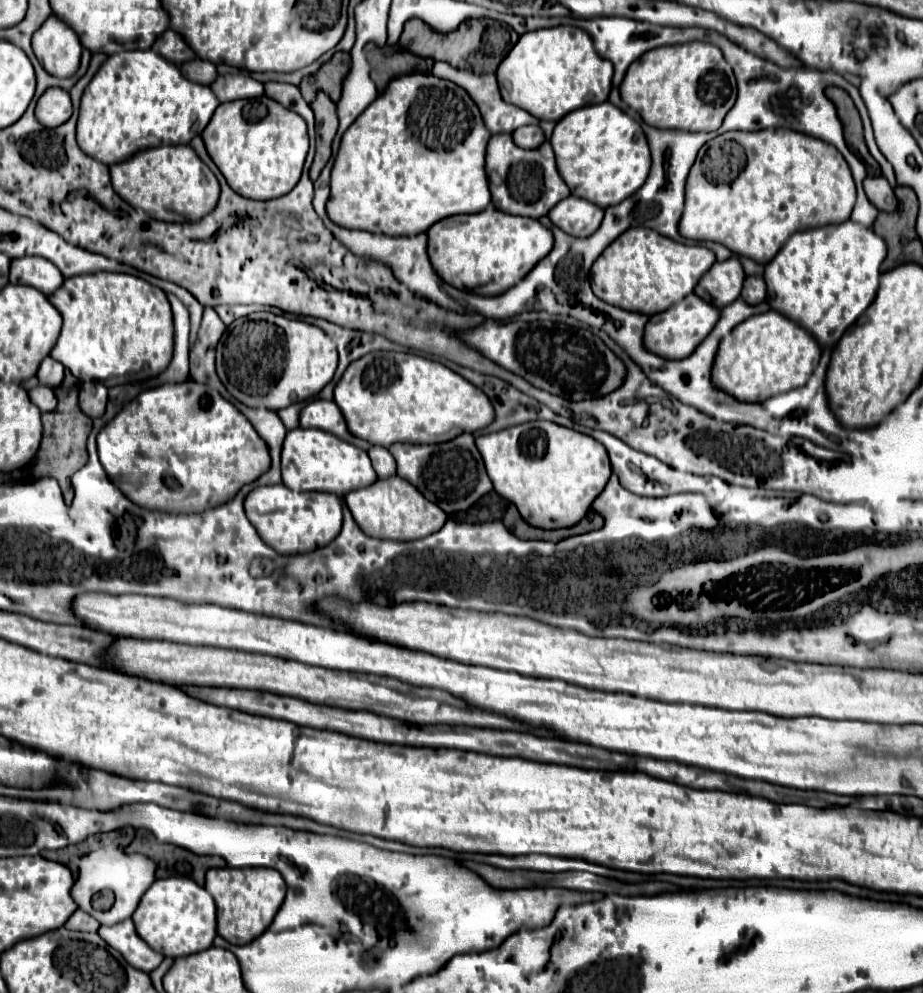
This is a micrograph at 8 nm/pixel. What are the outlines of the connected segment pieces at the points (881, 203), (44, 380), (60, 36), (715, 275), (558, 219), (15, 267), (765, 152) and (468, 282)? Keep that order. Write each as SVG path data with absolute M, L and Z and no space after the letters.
M866 177L864 179L864 191L868 199L880 209L880 211L894 211L898 207L898 199L888 185L886 177Z
M46 357L42 363L40 363L40 369L38 369L38 379L42 385L48 385L48 387L58 387L64 379L64 367L62 363L54 361L52 357Z
M54 15L34 33L32 49L50 75L70 77L78 71L82 55L80 39L70 25Z
M730 257L726 261L716 261L710 271L698 281L694 293L710 301L714 307L722 309L740 297L744 279L746 273L740 261L736 257Z
M570 195L570 197L562 199L558 205L554 205L554 209L548 213L548 217L562 231L566 231L574 237L588 237L600 227L604 209L590 203L588 199Z
M22 257L10 263L10 283L32 285L44 295L52 295L64 283L64 277L48 259Z
M776 127L754 133L734 131L732 141L740 143L744 151L744 167L730 183L706 179L700 163L692 167L680 219L682 237L716 241L736 255L766 265L792 233L842 223L850 217L856 187L848 163L834 145L792 129Z
M488 205L474 215L454 215L434 223L428 231L428 255L438 275L478 295L500 295L520 283L530 269L554 247L554 235L538 219L518 217Z

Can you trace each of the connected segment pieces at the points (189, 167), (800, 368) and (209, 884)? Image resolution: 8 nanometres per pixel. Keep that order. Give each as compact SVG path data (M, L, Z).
M162 145L138 151L110 165L110 177L114 191L122 199L162 221L198 221L214 209L220 195L216 175L190 145Z
M766 311L742 321L722 339L712 369L712 381L728 395L756 403L778 393L802 387L818 365L822 349L818 341L802 329L800 323L782 317L778 311Z
M268 867L210 869L206 875L206 889L216 901L218 935L232 945L246 945L262 935L262 931L266 931L266 927L272 923L286 895L286 883L282 875Z

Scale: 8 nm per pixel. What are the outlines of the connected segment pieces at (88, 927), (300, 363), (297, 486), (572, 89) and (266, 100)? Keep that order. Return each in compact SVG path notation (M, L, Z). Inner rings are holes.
M76 909L76 911L70 915L70 919L66 921L64 927L66 927L66 929L72 929L72 931L98 931L100 923L98 923L92 915L84 913L82 909Z
M272 311L250 313L228 325L216 357L216 373L232 397L248 407L262 405L274 411L314 397L334 377L336 365L336 347L320 327L300 319L288 319ZM274 351L286 351L286 365L276 381Z
M294 429L286 433L282 449L282 481L294 491L330 491L338 497L368 487L376 481L370 457L364 449L322 429Z
M570 25L524 33L496 75L500 93L508 103L548 121L558 121L578 107L604 103L612 89L612 63L596 53L592 37L584 29Z
M266 95L220 103L202 139L230 187L242 197L260 201L286 195L298 183L308 155L306 121Z

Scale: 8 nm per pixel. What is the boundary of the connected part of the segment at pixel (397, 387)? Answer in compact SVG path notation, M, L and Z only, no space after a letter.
M376 351L350 363L334 389L334 401L354 437L384 447L398 441L444 443L494 419L492 403L478 387L446 365L412 353Z

